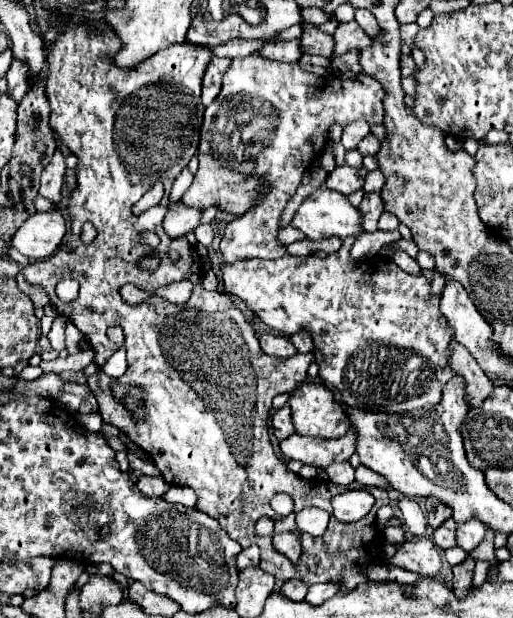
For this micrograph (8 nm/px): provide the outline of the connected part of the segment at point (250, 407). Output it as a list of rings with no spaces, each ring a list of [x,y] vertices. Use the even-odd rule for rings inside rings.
[[[67,20],[67,30],[57,38],[57,42],[49,48],[49,82],[47,82],[47,98],[51,102],[51,128],[59,134],[61,142],[71,150],[71,154],[77,156],[77,188],[71,194],[69,200],[69,218],[71,218],[71,236],[69,240],[53,254],[51,258],[38,261],[25,266],[21,272],[25,280],[33,286],[45,288],[53,308],[65,316],[71,318],[73,324],[81,330],[81,334],[89,340],[95,356],[93,362],[97,368],[101,368],[109,356],[117,350],[117,346],[111,346],[109,338],[105,336],[105,330],[113,324],[123,328],[125,334],[125,352],[127,352],[127,372],[119,378],[123,384],[133,384],[141,388],[141,402],[145,406],[145,418],[137,420],[131,410],[121,410],[123,404],[117,404],[117,400],[111,394],[111,382],[113,378],[107,376],[103,370],[97,370],[89,380],[87,386],[97,398],[99,412],[105,422],[117,426],[121,432],[131,438],[135,446],[139,446],[163,472],[163,478],[169,486],[189,486],[195,492],[205,490],[205,496],[199,496],[197,510],[209,514],[215,518],[221,528],[237,540],[241,546],[257,544],[261,548],[261,562],[259,568],[273,574],[277,580],[285,582],[291,578],[303,580],[305,584],[317,584],[317,582],[339,582],[341,592],[353,590],[357,584],[367,582],[365,570],[379,560],[379,550],[383,548],[383,540],[379,540],[379,532],[375,530],[375,514],[383,504],[389,504],[387,490],[367,486],[377,500],[373,504],[373,510],[369,512],[369,518],[361,518],[359,522],[337,522],[335,516],[331,516],[327,532],[321,538],[309,536],[305,532],[299,532],[295,524],[295,512],[307,506],[317,506],[327,512],[331,512],[331,498],[337,494],[347,492],[347,486],[335,486],[331,482],[323,482],[323,488],[315,488],[313,482],[299,480],[289,468],[287,462],[277,458],[267,432],[267,418],[271,412],[271,400],[277,394],[285,394],[295,390],[299,384],[307,380],[307,368],[315,360],[311,354],[295,354],[291,358],[271,358],[259,350],[259,340],[255,336],[253,326],[245,320],[243,312],[233,304],[233,300],[227,294],[219,292],[207,292],[201,286],[201,258],[197,250],[187,242],[185,236],[181,238],[169,238],[165,230],[161,228],[163,216],[169,206],[169,192],[177,178],[177,174],[187,166],[187,162],[197,154],[199,148],[199,130],[203,122],[205,106],[201,104],[201,78],[207,70],[207,64],[211,60],[209,48],[203,46],[191,46],[191,44],[173,44],[165,50],[155,52],[151,58],[145,58],[139,62],[139,66],[133,66],[127,70],[127,76],[117,66],[111,66],[111,54],[119,50],[119,38],[115,32],[101,30],[103,26],[99,22],[89,24],[73,24]],[[155,180],[161,180],[165,186],[165,196],[157,208],[151,208],[141,214],[133,214],[133,204],[139,202],[139,198],[153,186]],[[85,222],[91,222],[97,230],[97,240],[91,246],[83,246],[79,240],[81,228]],[[141,230],[155,230],[161,238],[161,244],[157,248],[141,246],[137,244],[137,236]],[[167,250],[177,250],[179,260],[169,260]],[[143,254],[159,254],[159,270],[139,270],[135,262],[143,258]],[[63,278],[73,278],[79,282],[79,298],[71,304],[61,302],[55,296],[55,284]],[[179,280],[191,280],[195,284],[191,300],[185,306],[173,306],[167,300],[153,296],[153,290],[171,282]],[[123,284],[135,284],[139,290],[147,292],[149,298],[143,300],[137,306],[129,306],[123,302],[119,288]],[[277,492],[287,492],[295,500],[295,512],[289,516],[279,516],[269,506],[269,500]],[[261,516],[269,516],[275,522],[275,534],[277,532],[297,532],[301,536],[303,544],[303,556],[297,566],[293,566],[283,554],[275,552],[271,546],[271,538],[261,538],[255,532],[255,524]]]

